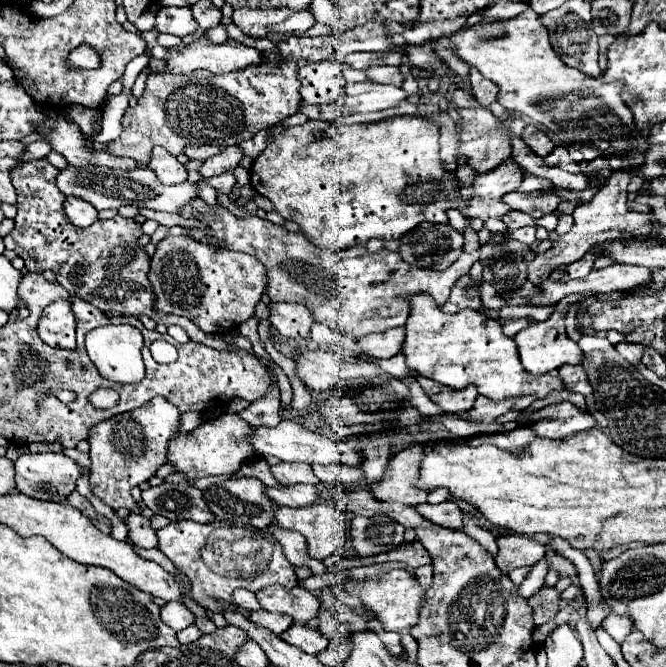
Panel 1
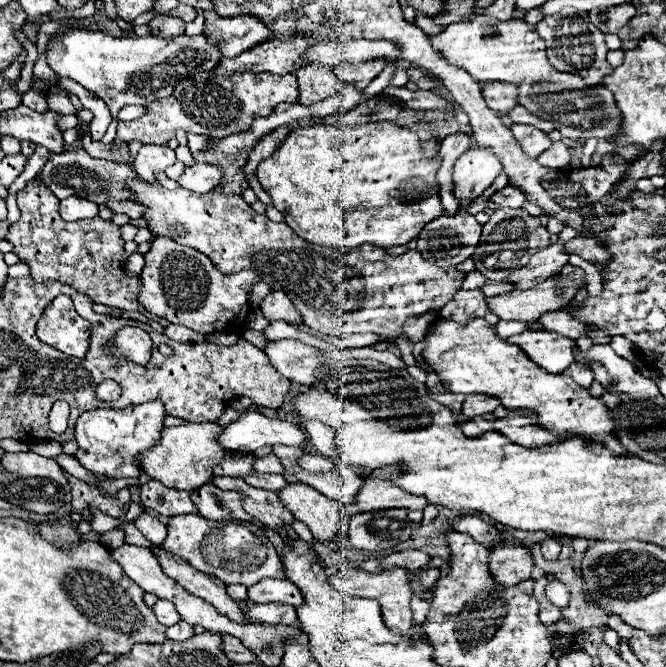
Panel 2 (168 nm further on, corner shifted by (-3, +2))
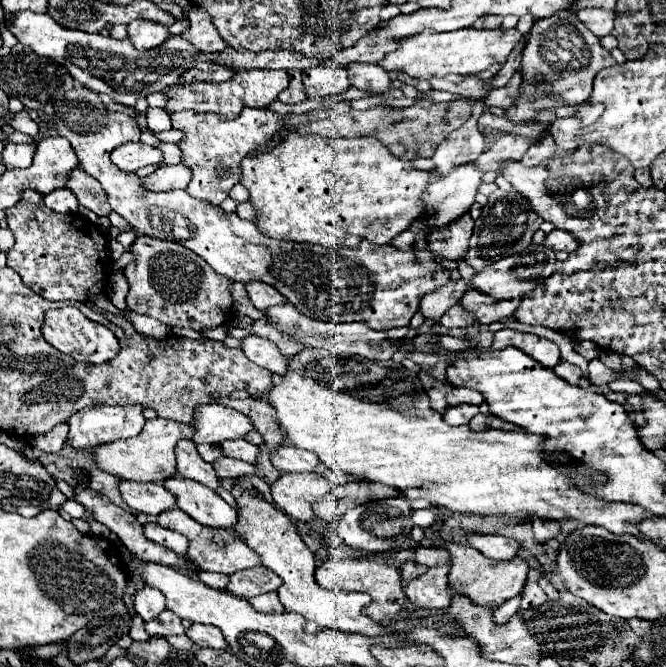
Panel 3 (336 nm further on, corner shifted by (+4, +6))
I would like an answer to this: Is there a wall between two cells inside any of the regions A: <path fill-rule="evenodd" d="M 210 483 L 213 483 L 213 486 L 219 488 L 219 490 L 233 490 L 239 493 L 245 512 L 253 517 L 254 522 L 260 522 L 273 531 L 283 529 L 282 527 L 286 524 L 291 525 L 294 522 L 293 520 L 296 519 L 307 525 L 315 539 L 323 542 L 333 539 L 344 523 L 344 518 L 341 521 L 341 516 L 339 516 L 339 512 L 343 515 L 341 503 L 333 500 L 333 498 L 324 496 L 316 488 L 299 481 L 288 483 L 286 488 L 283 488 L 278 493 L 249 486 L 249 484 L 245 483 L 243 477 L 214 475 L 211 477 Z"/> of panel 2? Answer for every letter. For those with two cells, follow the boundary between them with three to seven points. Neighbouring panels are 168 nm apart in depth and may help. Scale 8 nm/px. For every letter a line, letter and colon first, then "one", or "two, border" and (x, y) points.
A: two, border (278, 493), (278, 498), (294, 518)

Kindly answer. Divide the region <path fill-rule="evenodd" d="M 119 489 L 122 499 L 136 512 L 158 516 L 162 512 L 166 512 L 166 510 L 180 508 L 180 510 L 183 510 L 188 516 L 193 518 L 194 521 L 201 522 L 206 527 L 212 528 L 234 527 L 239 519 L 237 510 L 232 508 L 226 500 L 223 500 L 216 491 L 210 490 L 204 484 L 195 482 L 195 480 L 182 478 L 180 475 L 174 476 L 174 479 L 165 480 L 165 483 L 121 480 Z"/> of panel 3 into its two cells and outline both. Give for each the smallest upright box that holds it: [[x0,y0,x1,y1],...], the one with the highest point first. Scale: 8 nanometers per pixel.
[[163,475,238,528],[119,480,177,515]]

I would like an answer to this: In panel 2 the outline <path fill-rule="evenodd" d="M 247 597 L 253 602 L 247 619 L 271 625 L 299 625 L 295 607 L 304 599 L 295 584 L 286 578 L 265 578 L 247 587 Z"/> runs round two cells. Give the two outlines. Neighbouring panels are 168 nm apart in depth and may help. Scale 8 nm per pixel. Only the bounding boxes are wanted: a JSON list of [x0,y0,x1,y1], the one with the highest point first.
[[247,578,304,606],[246,603,299,625]]

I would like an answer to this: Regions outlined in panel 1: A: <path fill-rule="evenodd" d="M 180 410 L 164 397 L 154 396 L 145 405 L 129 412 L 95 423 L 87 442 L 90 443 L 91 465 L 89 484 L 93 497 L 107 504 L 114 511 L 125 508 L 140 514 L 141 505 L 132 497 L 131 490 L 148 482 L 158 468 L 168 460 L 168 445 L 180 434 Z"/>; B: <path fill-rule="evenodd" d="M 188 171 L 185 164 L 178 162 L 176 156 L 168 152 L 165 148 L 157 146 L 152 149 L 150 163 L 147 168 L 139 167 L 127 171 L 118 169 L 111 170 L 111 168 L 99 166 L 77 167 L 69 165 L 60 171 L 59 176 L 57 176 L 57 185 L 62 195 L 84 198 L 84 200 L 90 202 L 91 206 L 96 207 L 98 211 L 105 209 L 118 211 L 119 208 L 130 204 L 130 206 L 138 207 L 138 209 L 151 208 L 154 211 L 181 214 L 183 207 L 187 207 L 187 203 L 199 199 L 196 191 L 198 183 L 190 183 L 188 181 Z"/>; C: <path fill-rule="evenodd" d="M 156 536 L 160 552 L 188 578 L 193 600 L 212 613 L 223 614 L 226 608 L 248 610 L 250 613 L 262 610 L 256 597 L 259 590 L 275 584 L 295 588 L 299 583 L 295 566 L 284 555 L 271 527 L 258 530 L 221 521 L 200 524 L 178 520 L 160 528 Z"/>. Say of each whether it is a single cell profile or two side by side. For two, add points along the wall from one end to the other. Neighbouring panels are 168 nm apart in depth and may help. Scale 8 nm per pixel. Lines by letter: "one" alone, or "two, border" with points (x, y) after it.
A: one
B: two, border (148, 167), (162, 183), (176, 184), (187, 179)
C: two, border (255, 593), (244, 587), (238, 587), (231, 594), (236, 607)

